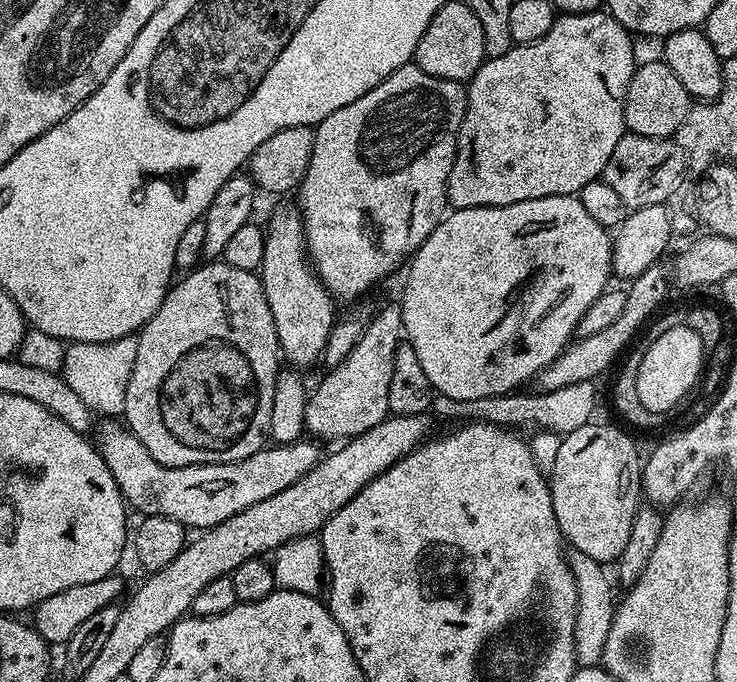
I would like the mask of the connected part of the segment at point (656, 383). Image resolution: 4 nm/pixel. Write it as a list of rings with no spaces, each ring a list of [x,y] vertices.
[[[676,322],[658,338],[648,341],[648,349],[642,358],[642,366],[638,366],[638,398],[648,412],[667,414],[692,387],[697,387],[702,373],[705,371],[706,349],[702,338],[694,334],[684,323]]]

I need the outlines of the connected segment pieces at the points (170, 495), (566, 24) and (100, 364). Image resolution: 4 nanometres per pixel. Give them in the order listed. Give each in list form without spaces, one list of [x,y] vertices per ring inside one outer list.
[[[104,422],[100,428],[100,437],[95,437],[94,443],[100,449],[100,456],[106,462],[110,474],[114,474],[114,482],[118,482],[118,490],[124,495],[124,503],[129,509],[144,516],[174,518],[174,522],[183,524],[188,530],[213,528],[215,524],[226,522],[226,518],[254,506],[254,502],[262,502],[262,498],[271,498],[274,494],[281,493],[286,490],[286,486],[294,486],[294,482],[302,478],[302,474],[309,472],[322,459],[321,445],[311,439],[301,438],[292,444],[265,446],[250,454],[250,458],[242,458],[232,464],[195,464],[171,468],[158,462],[154,454],[150,454],[150,450],[142,446],[140,439],[120,422]]]
[[[597,10],[586,14],[557,15],[554,26],[550,26],[543,38],[538,42],[518,44],[506,54],[489,56],[484,65],[467,81],[466,91],[468,105],[462,118],[460,136],[456,140],[456,157],[448,179],[448,203],[453,209],[457,208],[493,208],[494,206],[510,206],[514,202],[526,202],[534,198],[547,196],[576,196],[582,186],[601,179],[606,162],[610,162],[610,154],[614,154],[614,146],[624,136],[624,99],[630,86],[630,78],[636,72],[638,59],[632,49],[633,37],[607,11]]]
[[[138,335],[114,338],[110,342],[78,342],[69,343],[64,350],[64,367],[62,375],[66,386],[90,406],[93,414],[104,415],[104,418],[123,417],[126,410],[126,386],[130,386],[130,374],[134,374],[134,361],[138,358]]]

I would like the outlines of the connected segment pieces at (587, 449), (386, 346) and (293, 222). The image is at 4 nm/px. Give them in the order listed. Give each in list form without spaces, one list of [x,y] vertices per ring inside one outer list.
[[[596,423],[578,426],[578,430],[567,433],[558,449],[558,458],[554,458],[550,473],[554,518],[560,527],[561,537],[572,548],[582,550],[582,554],[590,554],[590,558],[601,562],[616,562],[619,561],[622,550],[626,550],[630,526],[642,503],[642,452],[640,456],[635,442],[623,432],[623,427],[620,429],[612,424]]]
[[[399,307],[384,308],[375,317],[368,321],[368,328],[358,338],[358,346],[350,350],[350,354],[337,368],[327,369],[316,389],[311,389],[308,405],[306,406],[306,422],[304,423],[307,435],[317,441],[336,440],[335,442],[347,442],[354,436],[366,434],[370,426],[378,426],[390,414],[388,403],[390,402],[390,374],[394,374],[394,354],[396,348],[402,342],[404,331],[404,319]]]
[[[299,207],[276,208],[272,217],[266,223],[266,254],[262,254],[262,262],[259,266],[258,275],[266,302],[270,302],[270,310],[274,314],[274,326],[278,330],[278,342],[283,359],[290,362],[291,367],[297,370],[305,370],[312,363],[319,361],[324,354],[324,343],[330,334],[334,323],[332,316],[333,297],[326,294],[324,284],[318,279],[315,271],[310,270],[307,247],[302,246],[302,217]]]

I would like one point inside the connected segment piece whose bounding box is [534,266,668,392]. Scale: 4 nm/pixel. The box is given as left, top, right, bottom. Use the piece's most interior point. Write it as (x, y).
(586, 357)

